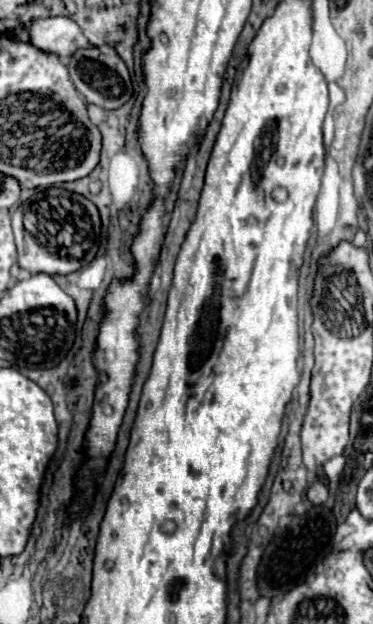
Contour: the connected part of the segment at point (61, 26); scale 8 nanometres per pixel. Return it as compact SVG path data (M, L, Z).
M46 17L34 19L26 25L30 45L56 53L60 57L70 57L76 49L92 45L82 33L80 27L68 17Z

